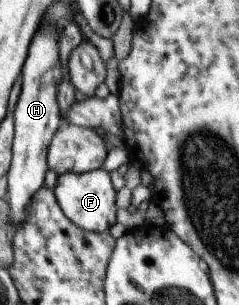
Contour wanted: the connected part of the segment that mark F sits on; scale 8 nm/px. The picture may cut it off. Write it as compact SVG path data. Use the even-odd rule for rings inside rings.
M103 168L77 174L72 172L58 174L51 190L62 213L84 231L106 232L116 223L115 191L110 184L108 172Z

